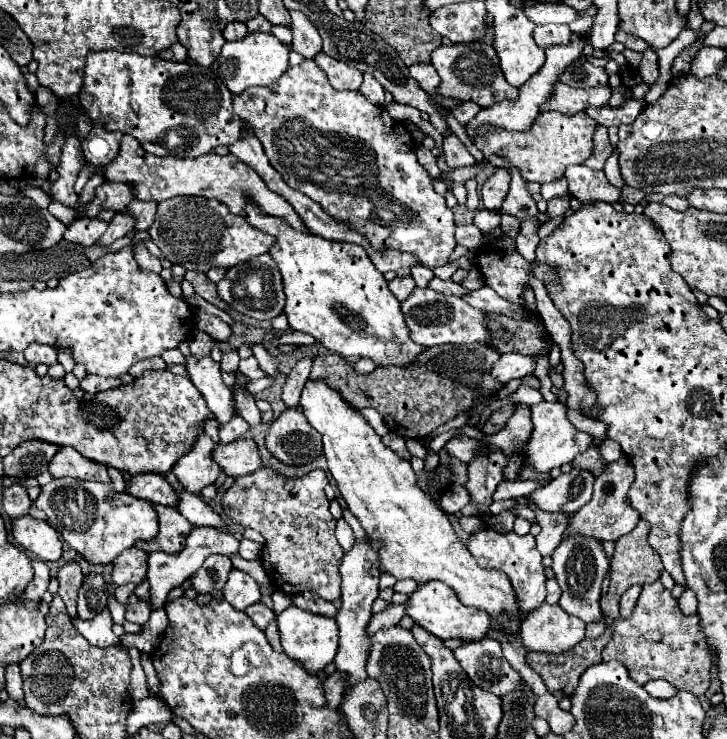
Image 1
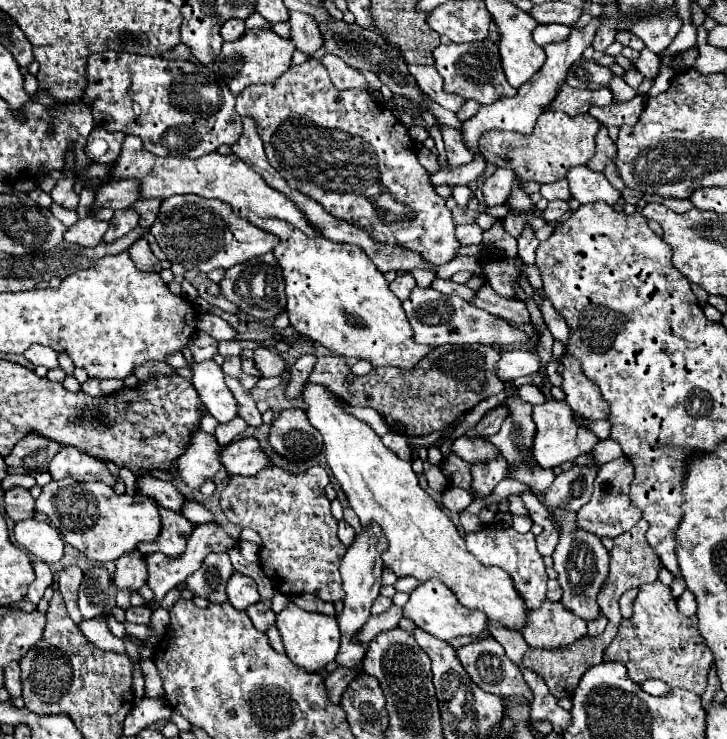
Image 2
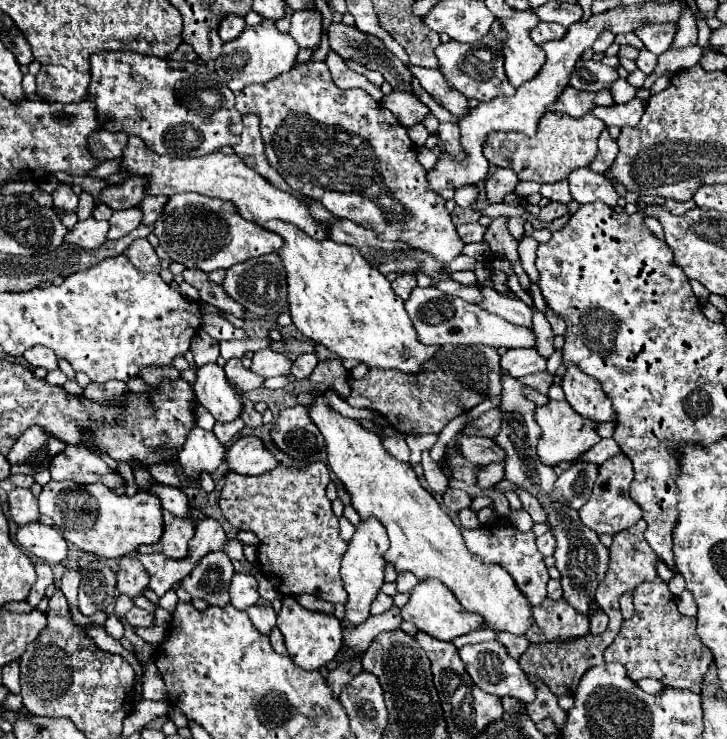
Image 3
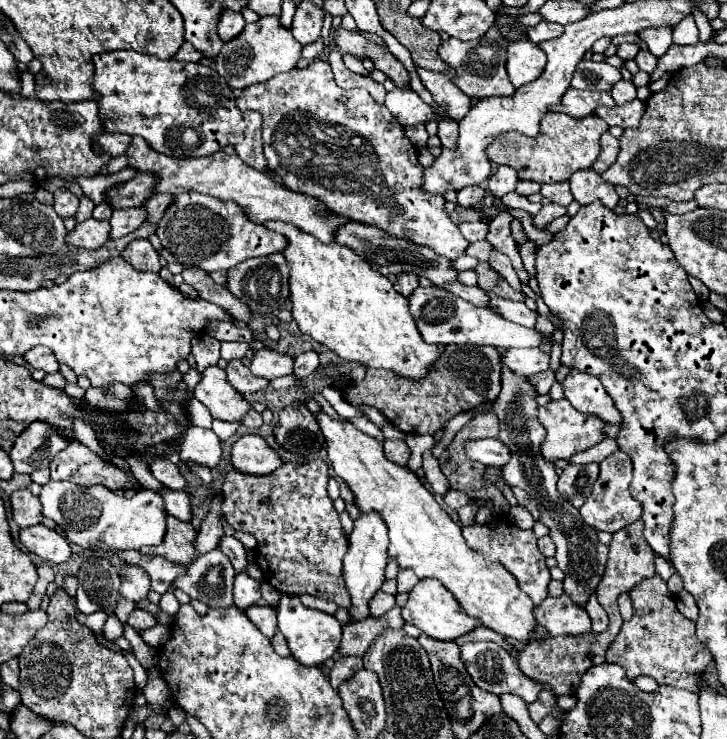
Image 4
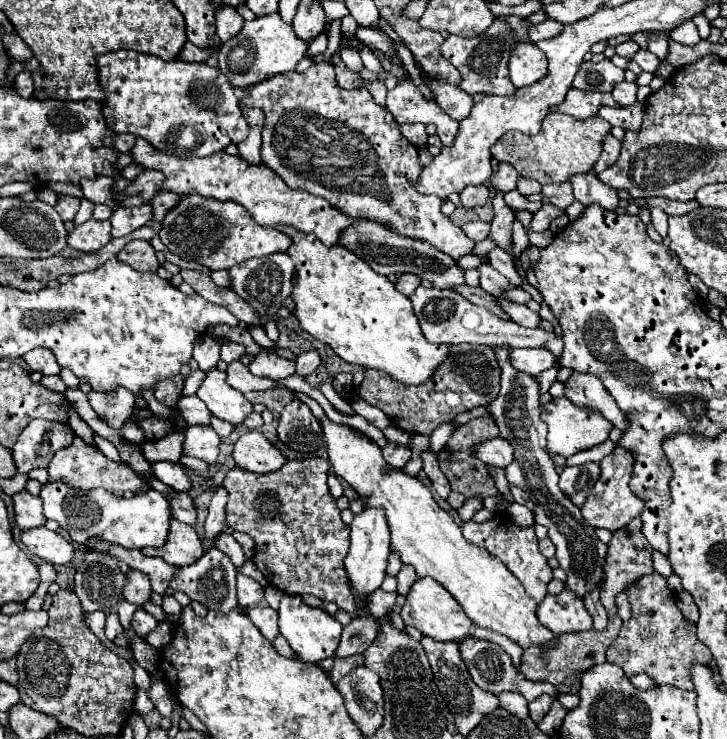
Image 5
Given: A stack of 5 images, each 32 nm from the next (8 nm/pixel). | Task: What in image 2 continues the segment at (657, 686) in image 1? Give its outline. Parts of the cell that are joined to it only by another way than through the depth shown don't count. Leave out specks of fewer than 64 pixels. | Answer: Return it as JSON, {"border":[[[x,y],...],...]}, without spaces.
{"border":[[[644,680],[644,682],[640,684],[640,688],[644,688],[648,694],[654,694],[654,696],[660,696],[660,694],[672,690],[672,688],[670,688],[666,682],[662,682],[662,680]]]}

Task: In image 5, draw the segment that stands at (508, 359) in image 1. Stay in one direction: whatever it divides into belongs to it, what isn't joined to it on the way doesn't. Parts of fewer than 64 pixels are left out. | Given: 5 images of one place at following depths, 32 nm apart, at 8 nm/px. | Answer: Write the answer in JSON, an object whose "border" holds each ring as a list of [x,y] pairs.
{"border":[[[516,348],[516,350],[512,350],[514,368],[522,370],[522,372],[528,372],[528,374],[534,374],[534,376],[552,368],[556,360],[558,358],[546,348],[528,348],[528,350]]]}

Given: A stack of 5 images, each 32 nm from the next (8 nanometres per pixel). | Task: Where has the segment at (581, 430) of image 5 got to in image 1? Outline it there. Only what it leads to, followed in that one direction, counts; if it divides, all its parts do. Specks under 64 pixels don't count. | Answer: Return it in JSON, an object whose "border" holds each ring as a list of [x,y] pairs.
{"border":[[[540,402],[532,406],[532,440],[528,442],[528,448],[524,448],[524,464],[530,468],[536,468],[538,472],[550,472],[552,468],[558,468],[566,462],[572,462],[578,454],[586,452],[594,444],[594,436],[588,432],[580,432],[570,420],[566,406],[562,402]]]}

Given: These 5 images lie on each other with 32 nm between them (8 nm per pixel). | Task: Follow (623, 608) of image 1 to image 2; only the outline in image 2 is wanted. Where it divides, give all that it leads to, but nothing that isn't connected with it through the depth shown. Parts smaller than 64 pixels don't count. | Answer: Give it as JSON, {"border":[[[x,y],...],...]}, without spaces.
{"border":[[[632,588],[632,590],[628,590],[628,592],[624,592],[624,594],[622,594],[622,598],[620,598],[622,618],[632,616],[632,602],[634,602],[634,598],[636,598],[636,592],[638,592],[638,588]]]}

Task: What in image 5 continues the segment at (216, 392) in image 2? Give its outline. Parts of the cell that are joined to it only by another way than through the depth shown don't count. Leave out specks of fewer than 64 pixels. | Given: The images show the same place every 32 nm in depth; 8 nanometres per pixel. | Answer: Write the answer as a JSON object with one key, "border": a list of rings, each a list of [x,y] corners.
{"border":[[[212,368],[206,374],[206,380],[198,388],[196,396],[204,400],[210,412],[234,426],[240,426],[252,412],[252,402],[238,390],[226,384],[226,374]]]}

